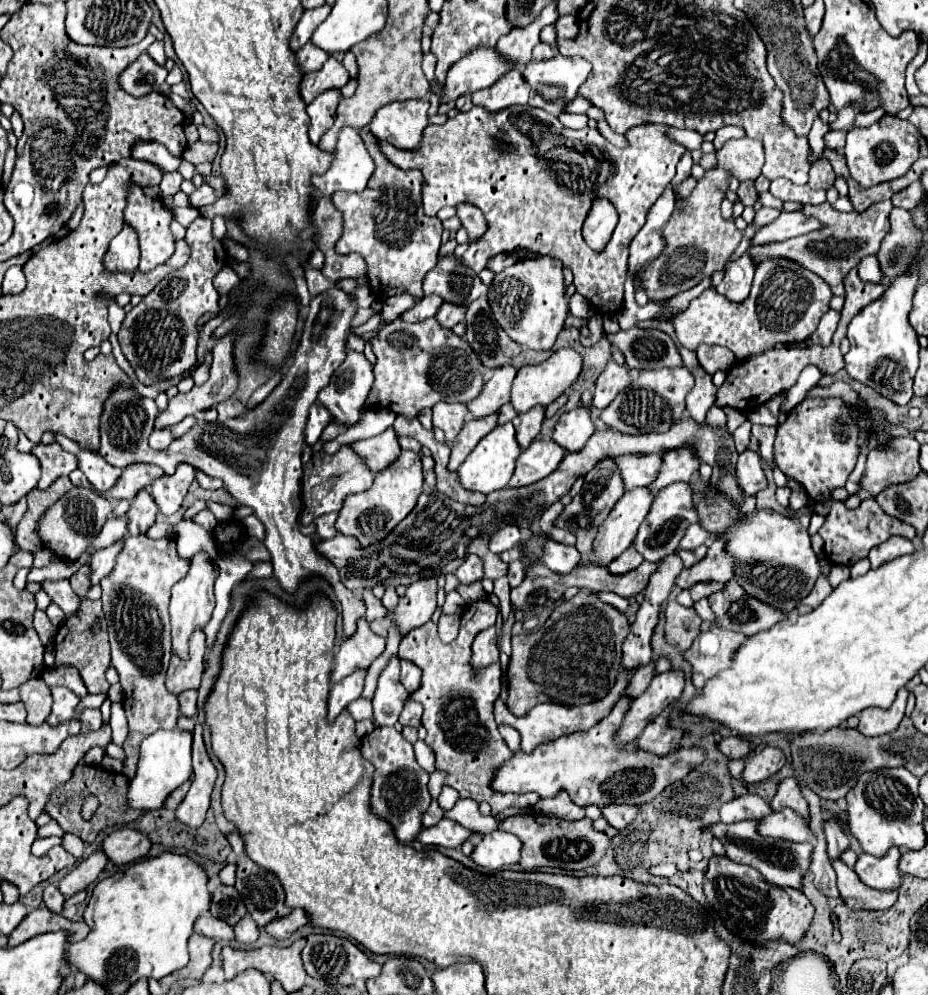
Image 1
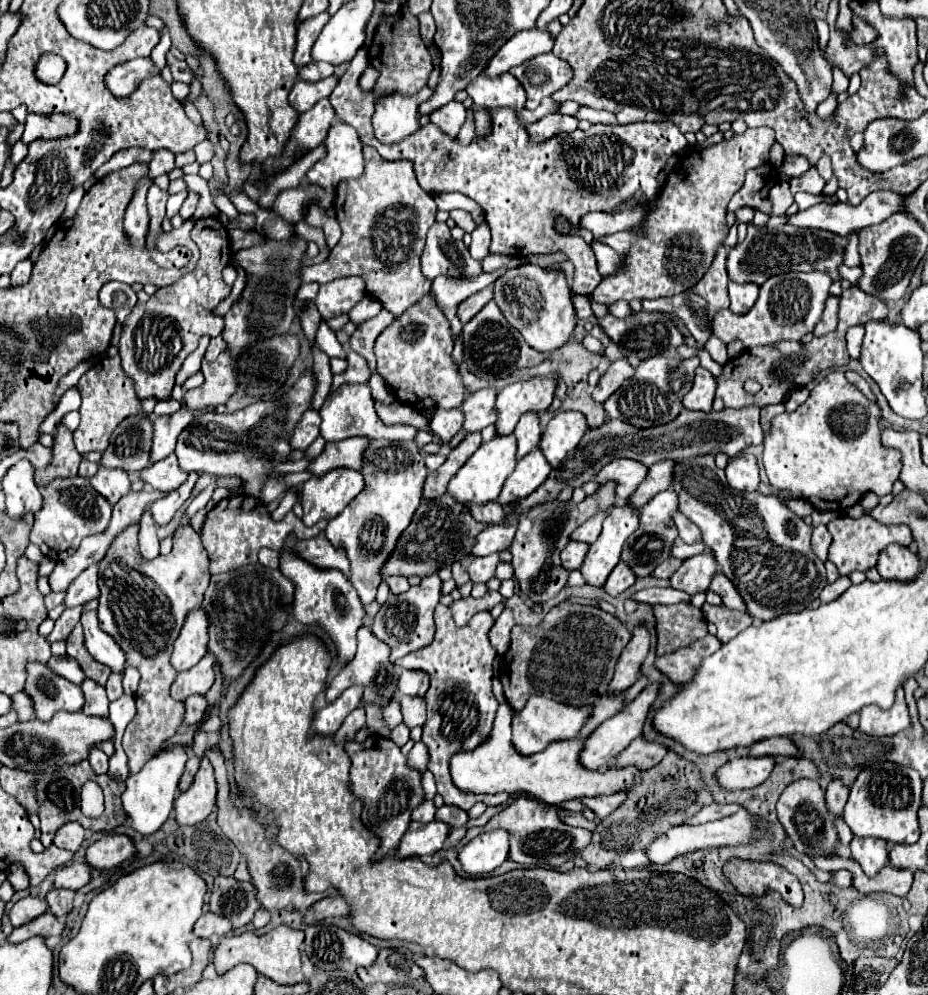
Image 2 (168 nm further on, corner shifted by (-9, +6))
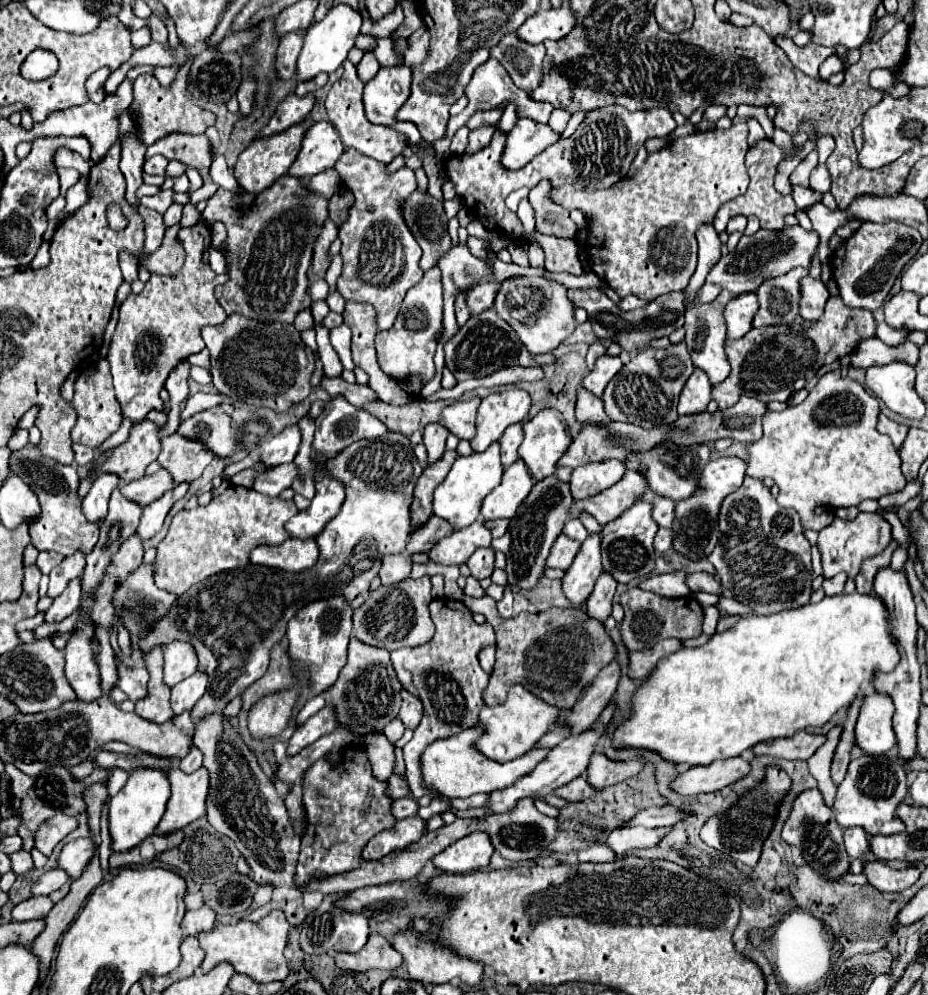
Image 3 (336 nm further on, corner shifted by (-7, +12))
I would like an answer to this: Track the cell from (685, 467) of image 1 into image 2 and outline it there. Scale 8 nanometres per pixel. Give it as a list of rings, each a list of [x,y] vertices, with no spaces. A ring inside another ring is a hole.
[[[662,460],[656,462],[648,468],[646,480],[638,486],[638,490],[630,496],[630,502],[636,508],[642,508],[646,502],[650,502],[658,492],[672,488],[672,478],[674,478],[674,460]]]

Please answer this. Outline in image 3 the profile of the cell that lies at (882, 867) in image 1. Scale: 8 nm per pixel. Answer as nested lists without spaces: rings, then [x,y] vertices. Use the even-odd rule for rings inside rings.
[[[846,828],[844,830],[844,846],[850,858],[858,858],[860,854],[870,852],[868,834],[862,828]]]

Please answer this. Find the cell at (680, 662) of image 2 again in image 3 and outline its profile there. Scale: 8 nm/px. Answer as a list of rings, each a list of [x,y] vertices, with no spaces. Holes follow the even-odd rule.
[[[662,640],[658,642],[654,648],[648,648],[648,650],[640,650],[640,652],[628,652],[628,676],[632,680],[644,680],[644,676],[650,674],[650,670],[656,666],[656,662],[670,654],[670,652],[676,652],[680,646],[680,640]]]

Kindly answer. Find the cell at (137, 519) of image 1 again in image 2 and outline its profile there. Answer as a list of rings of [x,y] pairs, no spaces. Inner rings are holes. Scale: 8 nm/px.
[[[146,510],[142,514],[142,520],[140,520],[140,534],[138,534],[138,540],[140,540],[140,554],[148,560],[156,558],[160,554],[160,540],[156,536],[156,522],[150,514],[150,510]]]

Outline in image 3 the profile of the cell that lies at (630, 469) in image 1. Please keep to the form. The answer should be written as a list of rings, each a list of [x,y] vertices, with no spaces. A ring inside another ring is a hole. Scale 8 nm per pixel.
[[[602,460],[602,462],[592,462],[576,468],[572,470],[572,476],[570,476],[572,498],[574,500],[592,498],[602,490],[614,486],[624,472],[626,472],[626,466],[620,460]]]

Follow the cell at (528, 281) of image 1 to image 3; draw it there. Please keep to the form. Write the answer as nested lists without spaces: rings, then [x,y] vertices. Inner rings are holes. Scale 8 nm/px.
[[[508,278],[502,282],[500,292],[494,302],[496,312],[506,320],[512,330],[518,334],[520,342],[528,348],[530,354],[552,352],[560,346],[576,328],[574,306],[566,296],[566,288],[554,280],[538,278]]]

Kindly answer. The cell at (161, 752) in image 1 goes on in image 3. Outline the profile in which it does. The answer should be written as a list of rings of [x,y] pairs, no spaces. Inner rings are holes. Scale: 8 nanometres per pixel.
[[[140,768],[130,774],[126,786],[108,800],[108,830],[112,838],[112,852],[126,852],[152,836],[170,798],[170,784],[164,770]]]

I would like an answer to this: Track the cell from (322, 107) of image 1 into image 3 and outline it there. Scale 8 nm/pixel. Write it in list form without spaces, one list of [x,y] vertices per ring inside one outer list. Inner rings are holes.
[[[306,118],[302,124],[298,126],[292,126],[288,128],[286,132],[282,134],[276,134],[276,136],[270,136],[270,138],[262,138],[262,140],[256,140],[252,142],[240,156],[238,156],[238,162],[234,166],[234,178],[238,180],[240,188],[248,194],[260,194],[262,190],[270,188],[276,178],[280,178],[282,174],[288,172],[290,164],[294,162],[296,154],[300,152],[300,144],[302,144],[302,138],[304,138],[304,132],[306,128],[312,124],[310,118]]]

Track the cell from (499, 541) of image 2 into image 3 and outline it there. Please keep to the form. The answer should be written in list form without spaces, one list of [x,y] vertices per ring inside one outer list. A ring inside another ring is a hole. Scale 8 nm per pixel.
[[[476,520],[476,524],[470,524],[464,530],[456,530],[450,536],[446,536],[444,540],[440,540],[438,544],[434,544],[434,548],[428,552],[430,562],[434,564],[444,564],[444,566],[460,566],[464,564],[472,552],[480,546],[490,546],[492,542],[492,534],[490,530]]]

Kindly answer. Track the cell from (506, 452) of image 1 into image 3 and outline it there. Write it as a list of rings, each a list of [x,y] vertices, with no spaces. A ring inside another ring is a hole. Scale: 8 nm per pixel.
[[[494,442],[488,446],[486,452],[460,456],[454,466],[450,468],[444,482],[434,490],[432,498],[432,514],[440,516],[454,530],[462,530],[480,518],[480,504],[482,500],[500,484],[502,480],[502,464],[500,464],[500,444]]]

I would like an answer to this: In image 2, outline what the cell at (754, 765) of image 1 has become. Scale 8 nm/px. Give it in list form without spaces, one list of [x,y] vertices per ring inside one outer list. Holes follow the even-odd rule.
[[[762,756],[762,758],[732,758],[728,764],[724,764],[716,778],[722,788],[726,790],[742,790],[742,788],[754,788],[762,784],[774,770],[774,758]]]

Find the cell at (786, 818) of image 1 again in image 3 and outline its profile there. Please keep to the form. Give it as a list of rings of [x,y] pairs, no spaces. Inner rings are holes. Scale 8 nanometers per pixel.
[[[614,828],[608,838],[606,838],[606,846],[610,850],[614,850],[616,856],[626,854],[632,848],[650,848],[656,846],[656,842],[660,838],[664,838],[668,832],[668,828]]]

